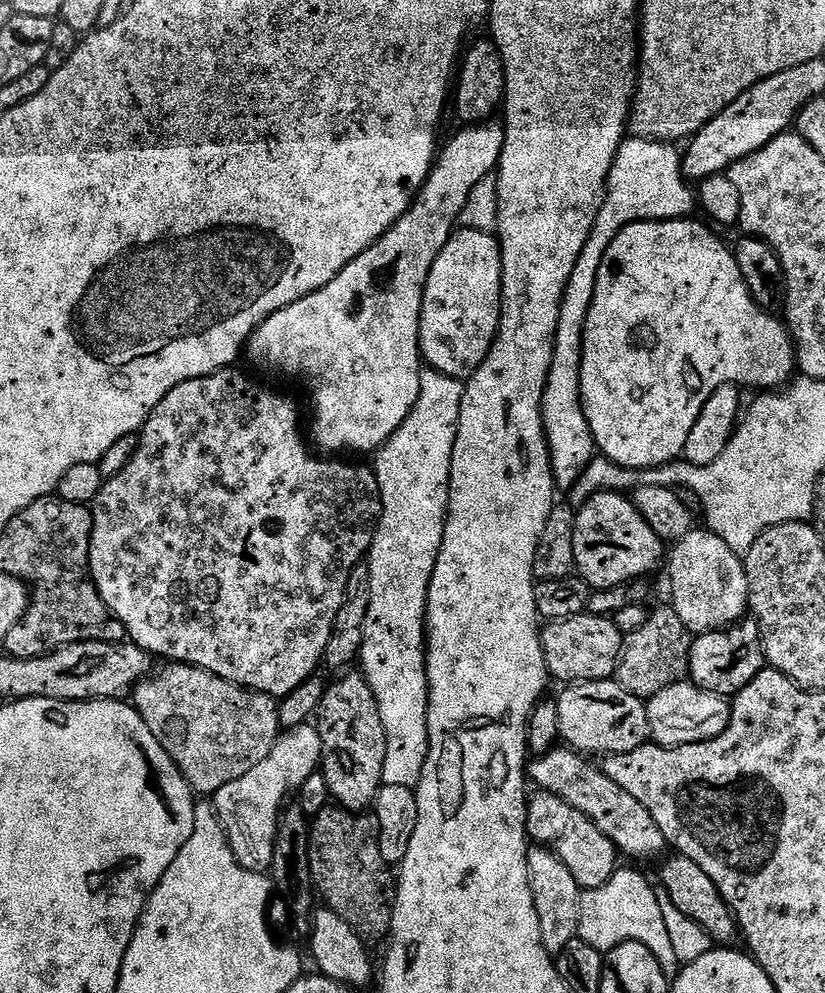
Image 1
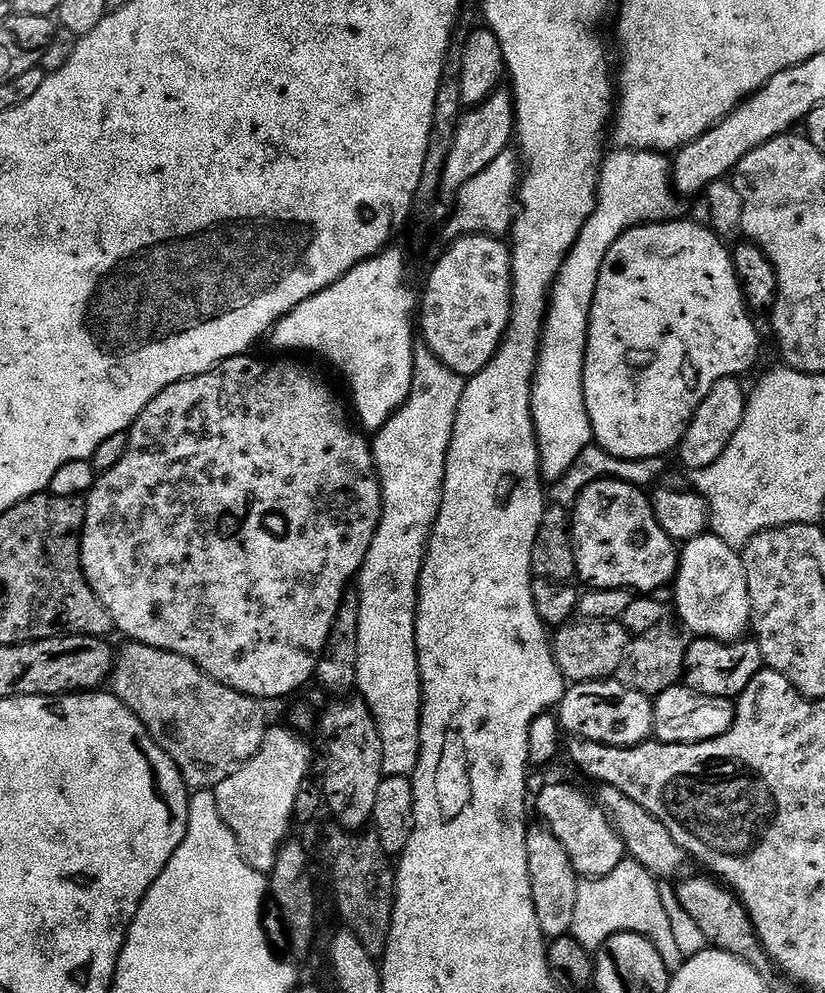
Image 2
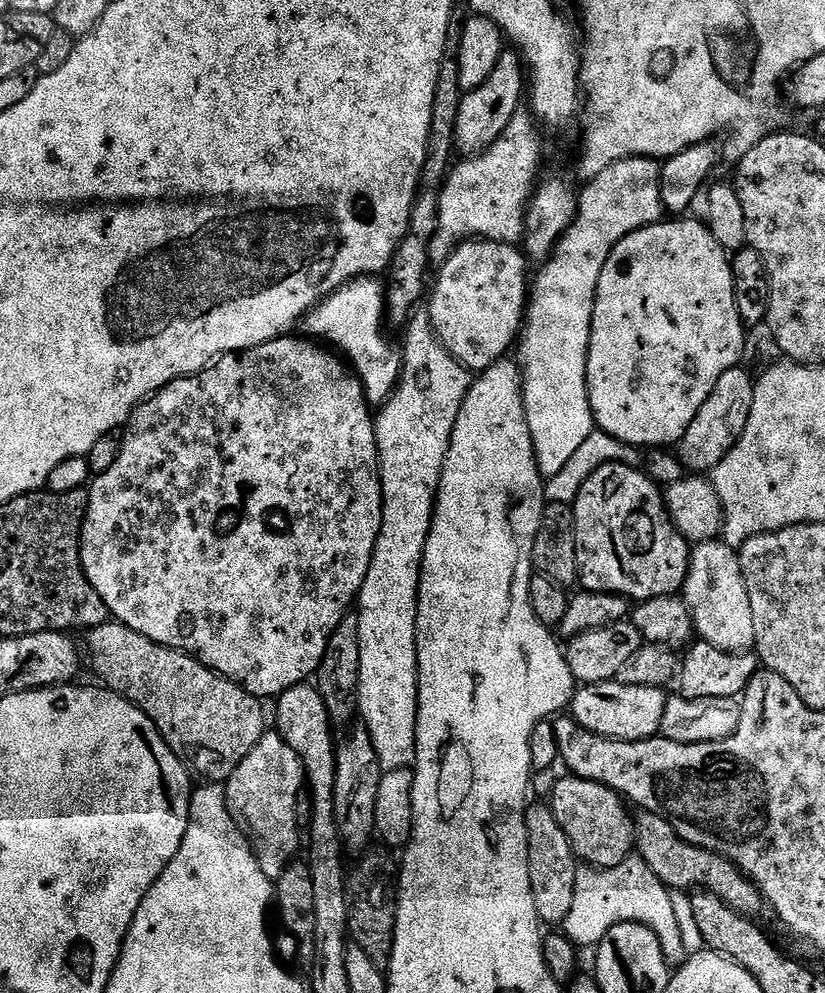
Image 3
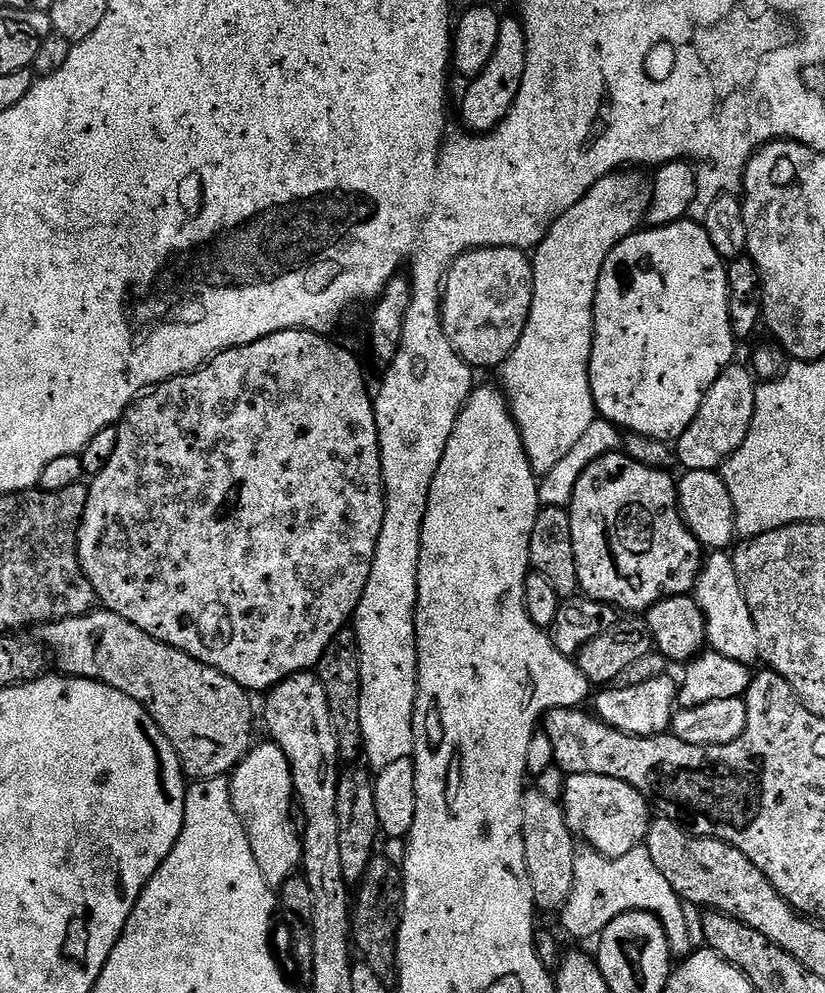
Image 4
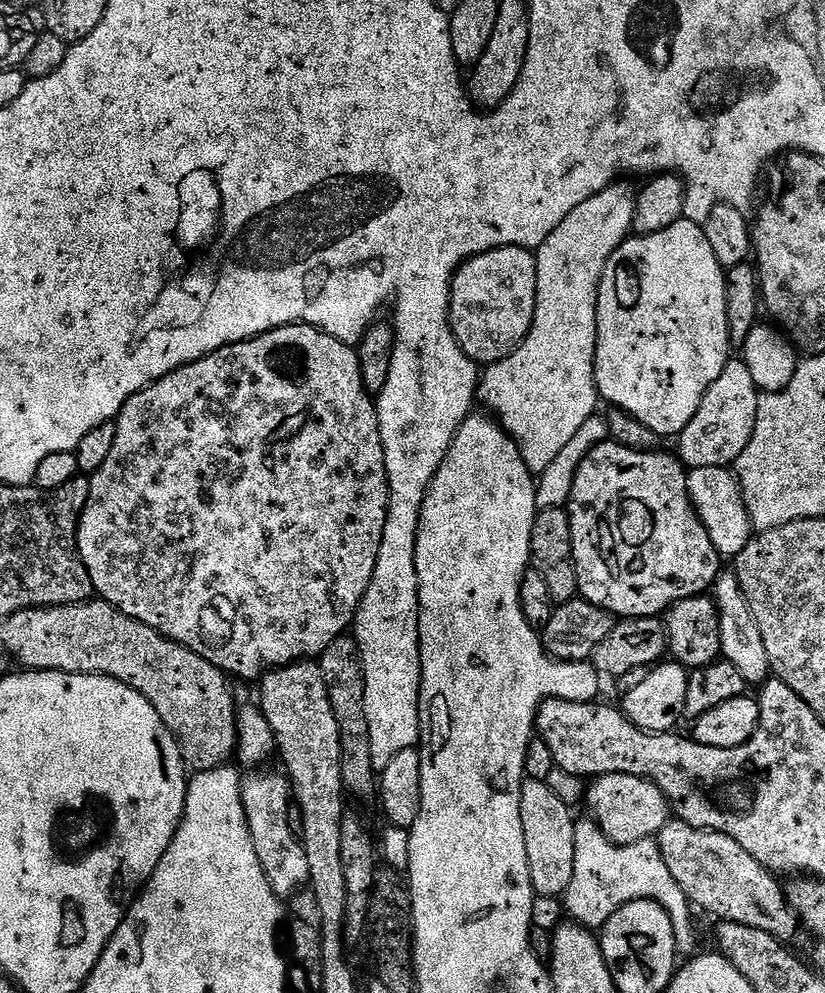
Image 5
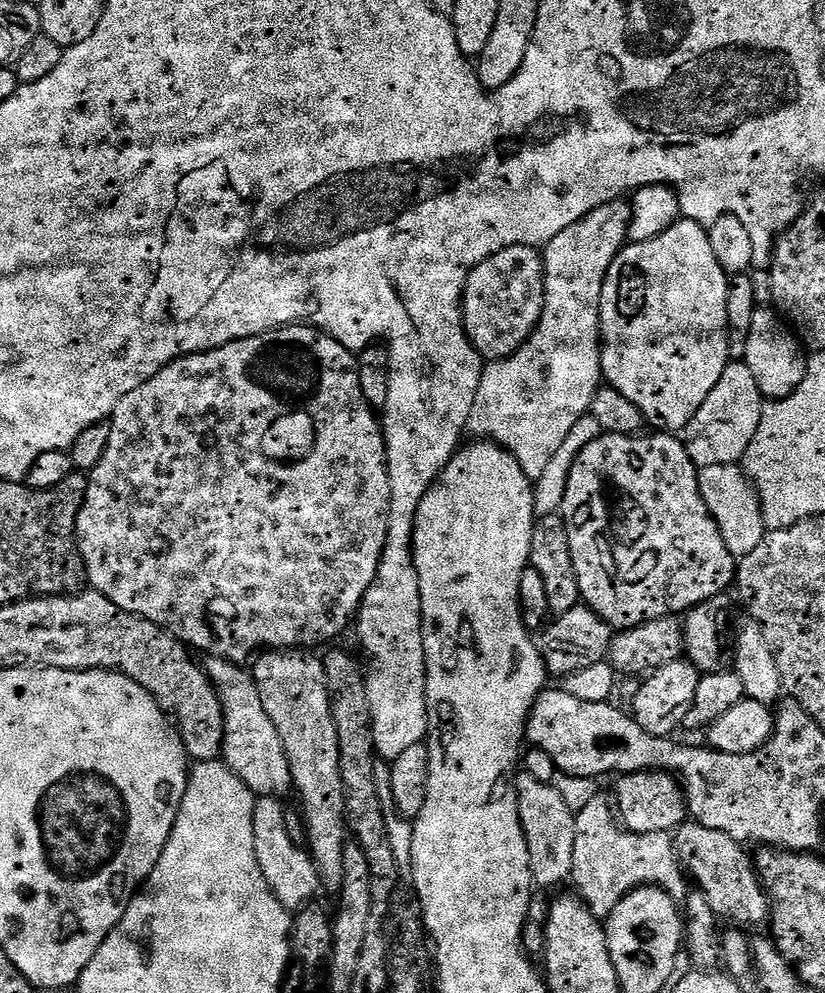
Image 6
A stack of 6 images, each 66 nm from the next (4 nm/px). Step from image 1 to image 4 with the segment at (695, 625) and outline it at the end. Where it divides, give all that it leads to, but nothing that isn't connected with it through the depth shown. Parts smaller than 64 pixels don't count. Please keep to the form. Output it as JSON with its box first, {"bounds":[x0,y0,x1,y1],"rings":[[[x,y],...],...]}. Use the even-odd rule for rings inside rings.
{"bounds":[694,551,760,665],"rings":[[[713,551],[705,559],[704,566],[700,570],[700,577],[696,579],[694,595],[696,605],[706,618],[706,634],[711,651],[726,654],[726,658],[734,658],[734,662],[755,665],[760,660],[758,630],[754,627],[754,618],[750,614],[746,594],[738,582],[734,562],[727,551]]]}

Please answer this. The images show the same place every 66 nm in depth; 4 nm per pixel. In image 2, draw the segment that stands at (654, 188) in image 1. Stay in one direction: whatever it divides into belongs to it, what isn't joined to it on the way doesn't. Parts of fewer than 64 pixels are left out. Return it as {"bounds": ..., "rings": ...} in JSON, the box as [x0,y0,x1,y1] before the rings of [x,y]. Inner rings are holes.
{"bounds":[532,149,685,485],"rings":[[[617,149],[613,153],[609,153],[601,164],[596,205],[586,226],[582,226],[570,254],[566,254],[566,262],[562,262],[562,270],[548,296],[544,337],[540,339],[540,361],[536,363],[536,376],[532,379],[532,421],[540,444],[540,470],[549,485],[557,484],[594,440],[584,397],[584,359],[588,349],[588,323],[594,306],[594,290],[598,290],[598,274],[602,270],[602,262],[606,262],[606,254],[610,254],[610,246],[614,246],[614,242],[631,228],[639,228],[642,224],[663,224],[665,220],[685,215],[680,205],[681,197],[672,187],[671,161],[663,153],[651,149]]]}

